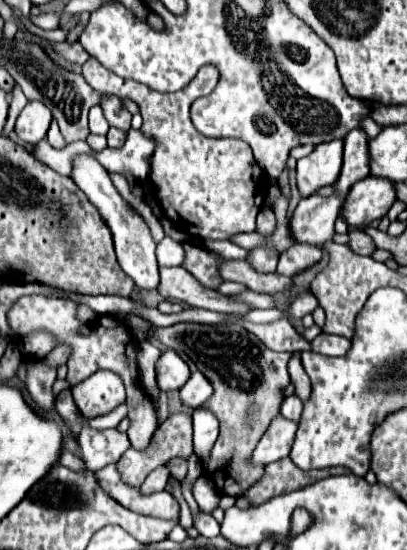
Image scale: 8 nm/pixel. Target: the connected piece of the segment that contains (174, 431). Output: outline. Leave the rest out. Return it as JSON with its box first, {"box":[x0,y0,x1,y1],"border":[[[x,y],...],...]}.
{"box":[116,414,192,486],"border":[[[174,414],[170,418],[166,418],[160,428],[156,430],[148,450],[138,452],[138,450],[126,450],[124,456],[118,460],[116,468],[120,472],[120,478],[128,484],[128,486],[140,486],[144,482],[144,478],[158,466],[166,464],[170,458],[176,456],[190,456],[192,454],[192,418],[186,414]]]}

